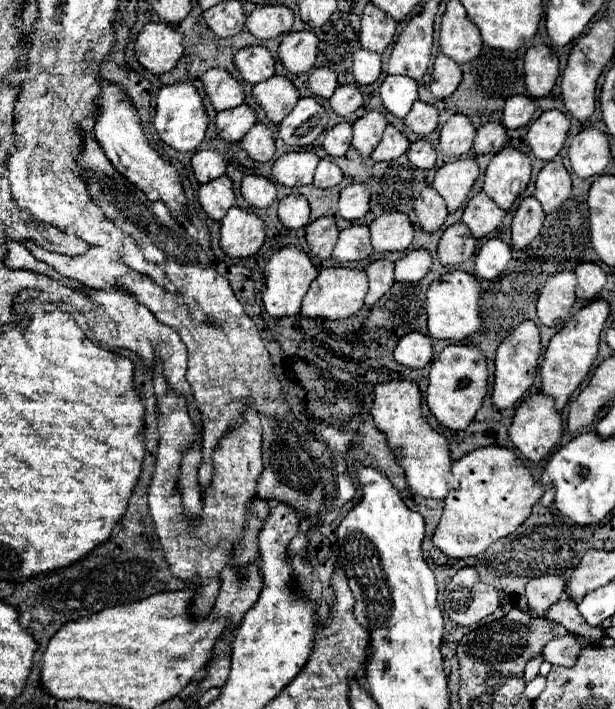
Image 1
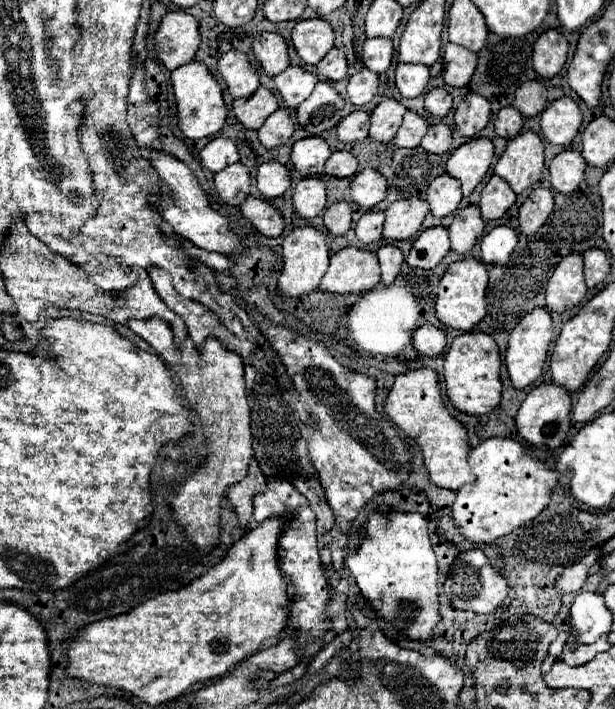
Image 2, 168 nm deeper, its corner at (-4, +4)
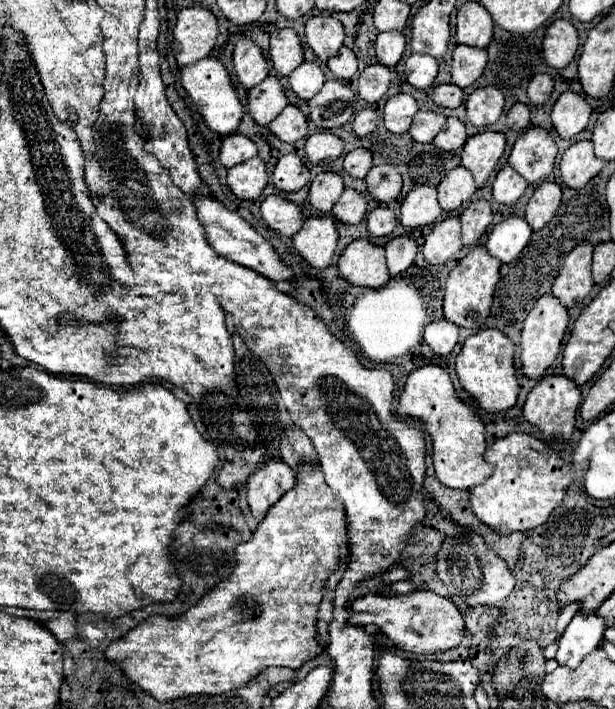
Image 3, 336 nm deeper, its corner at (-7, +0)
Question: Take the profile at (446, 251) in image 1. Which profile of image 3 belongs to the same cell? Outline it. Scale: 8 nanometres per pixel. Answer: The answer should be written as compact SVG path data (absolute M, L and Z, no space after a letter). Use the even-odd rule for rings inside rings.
M486 200L472 202L460 216L462 220L462 246L472 246L486 232L492 222L492 208Z

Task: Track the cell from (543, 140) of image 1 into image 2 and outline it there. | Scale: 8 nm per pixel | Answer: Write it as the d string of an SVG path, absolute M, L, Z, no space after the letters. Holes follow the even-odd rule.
M569 96L555 100L541 116L541 134L557 146L569 146L581 128L583 116L577 102Z

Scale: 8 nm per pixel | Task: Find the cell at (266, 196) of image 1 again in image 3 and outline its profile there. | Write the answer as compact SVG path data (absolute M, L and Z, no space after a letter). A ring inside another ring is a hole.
M286 154L278 160L272 172L272 182L280 192L298 192L310 180L308 168L296 154Z

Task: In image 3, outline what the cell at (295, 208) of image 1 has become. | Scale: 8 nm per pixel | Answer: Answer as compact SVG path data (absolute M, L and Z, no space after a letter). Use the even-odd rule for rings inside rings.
M320 172L312 180L310 190L308 190L310 206L316 208L322 214L328 214L332 210L332 206L336 204L336 200L340 198L342 190L344 190L344 184L342 184L342 178L338 174L334 174L334 172Z

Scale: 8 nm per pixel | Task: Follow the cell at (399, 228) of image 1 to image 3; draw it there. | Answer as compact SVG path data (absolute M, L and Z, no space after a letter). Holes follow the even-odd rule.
M420 186L410 190L400 208L400 224L406 232L434 224L442 216L442 208L436 200L436 188Z

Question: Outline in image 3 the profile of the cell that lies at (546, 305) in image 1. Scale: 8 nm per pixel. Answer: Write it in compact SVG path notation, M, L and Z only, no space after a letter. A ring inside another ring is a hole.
M582 244L572 248L566 256L560 274L552 284L552 294L560 300L562 306L572 308L580 304L592 290L592 244Z

